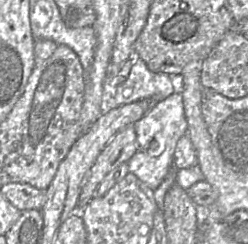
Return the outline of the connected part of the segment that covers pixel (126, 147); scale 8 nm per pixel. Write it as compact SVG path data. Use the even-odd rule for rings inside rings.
M129 125L118 132L106 145L91 167L79 195L78 212L94 198L95 192L106 175L127 162L136 152L136 132L134 125Z

